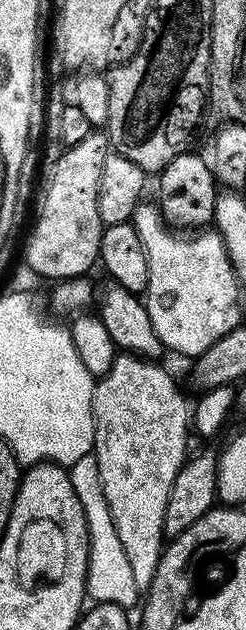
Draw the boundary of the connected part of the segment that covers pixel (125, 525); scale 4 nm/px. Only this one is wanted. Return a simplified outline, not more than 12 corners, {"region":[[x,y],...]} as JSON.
{"region":[[117,353],[93,454],[136,588],[152,584],[190,406]]}

